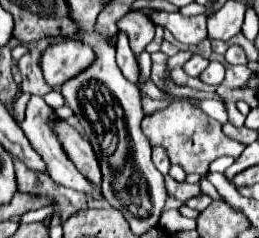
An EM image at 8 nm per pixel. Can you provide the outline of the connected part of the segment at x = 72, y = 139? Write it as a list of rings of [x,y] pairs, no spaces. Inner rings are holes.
[[[65,120],[55,126],[55,132],[59,134],[59,140],[63,142],[63,150],[67,150],[67,156],[77,166],[77,170],[83,176],[87,176],[91,182],[101,184],[103,176],[101,176],[101,168],[99,168],[99,162],[91,144]]]

